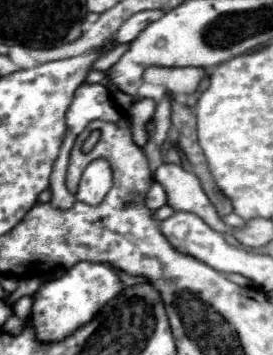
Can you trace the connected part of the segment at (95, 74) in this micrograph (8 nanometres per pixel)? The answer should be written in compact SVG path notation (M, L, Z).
M89 71L89 75L85 77L85 83L89 83L89 85L101 83L103 87L109 87L109 91L117 91L117 85L103 71Z

